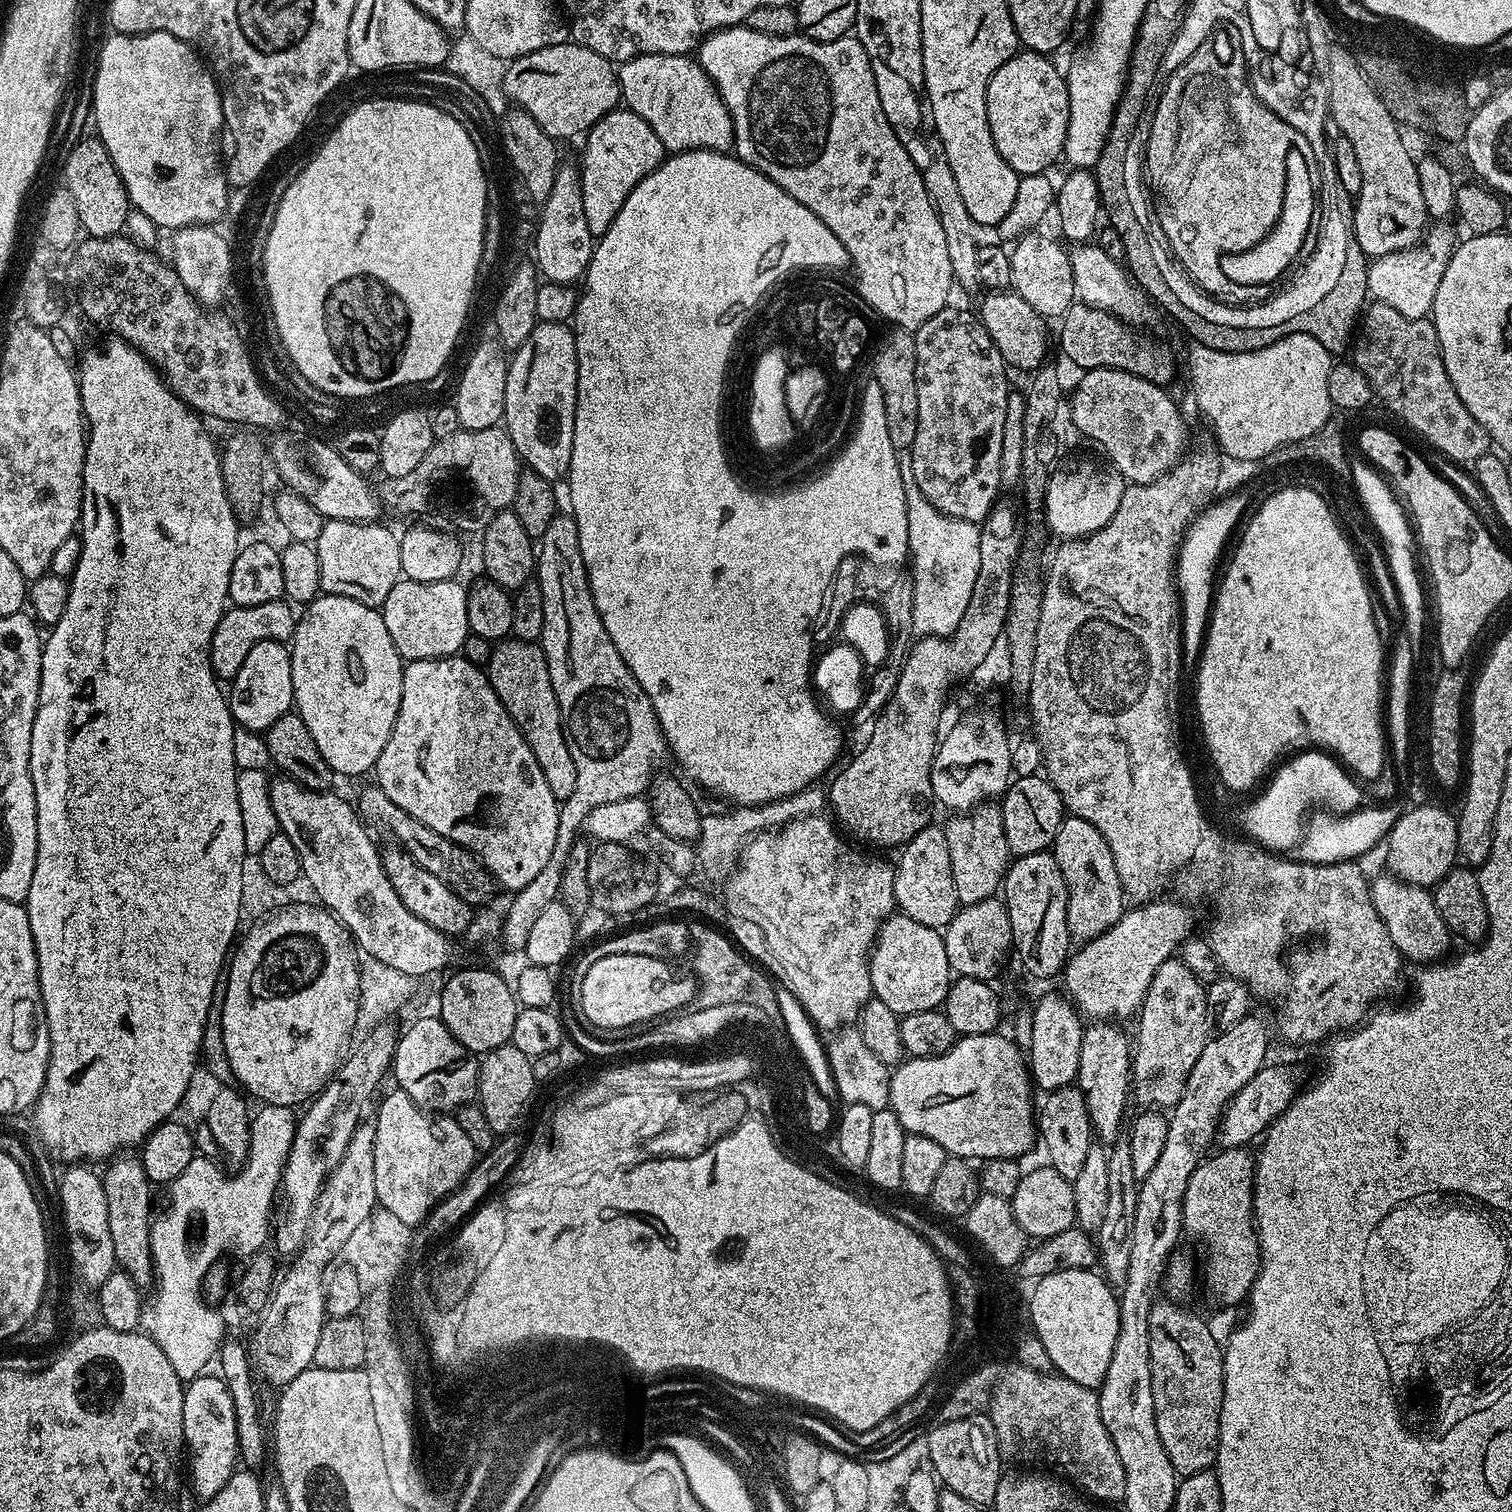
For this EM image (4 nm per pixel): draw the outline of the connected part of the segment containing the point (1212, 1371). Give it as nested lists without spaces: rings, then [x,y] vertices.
[[[1168,1298],[1157,1299],[1150,1310],[1148,1329],[1154,1422],[1177,1477],[1183,1478],[1211,1469],[1216,1462],[1224,1397],[1224,1349],[1202,1317],[1176,1304]]]

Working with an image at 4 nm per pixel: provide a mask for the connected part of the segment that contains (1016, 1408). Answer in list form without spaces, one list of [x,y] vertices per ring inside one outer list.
[[[1012,1366],[1012,1369],[1010,1369],[1005,1376],[1003,1373],[1003,1375],[997,1379],[996,1389],[992,1395],[992,1403],[988,1405],[986,1414],[992,1419],[1001,1461],[1008,1463],[1009,1460],[1009,1462],[1012,1463],[1009,1465],[1023,1466],[1028,1470],[1043,1470],[1045,1473],[1067,1482],[1073,1489],[1083,1493],[1085,1497],[1091,1498],[1096,1502],[1103,1502],[1105,1505],[1107,1505],[1106,1503],[1112,1504],[1115,1500],[1116,1503],[1123,1501],[1124,1495],[1126,1494],[1126,1474],[1122,1466],[1122,1458],[1118,1458],[1118,1450],[1114,1450],[1114,1442],[1110,1438],[1110,1430],[1106,1430],[1106,1422],[1102,1422],[1102,1410],[1100,1409],[1100,1397],[1097,1389],[1078,1386],[1078,1382],[1074,1382],[1070,1378],[1059,1375],[1055,1371],[1039,1372],[1038,1370]]]

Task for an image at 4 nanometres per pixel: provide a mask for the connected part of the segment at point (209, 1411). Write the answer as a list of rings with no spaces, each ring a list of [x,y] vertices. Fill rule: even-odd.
[[[205,1374],[187,1381],[182,1402],[182,1426],[187,1455],[192,1455],[192,1488],[201,1501],[209,1500],[238,1468],[238,1430],[232,1395],[219,1375]]]

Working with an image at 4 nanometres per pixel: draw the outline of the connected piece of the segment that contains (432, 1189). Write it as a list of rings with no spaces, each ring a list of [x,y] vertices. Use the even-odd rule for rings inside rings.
[[[392,1090],[381,1102],[374,1119],[376,1203],[393,1220],[420,1226],[435,1205],[467,1178],[477,1162],[477,1150],[455,1118],[420,1108],[410,1094],[399,1090]]]

